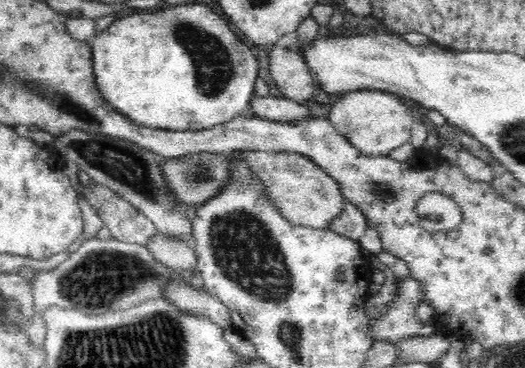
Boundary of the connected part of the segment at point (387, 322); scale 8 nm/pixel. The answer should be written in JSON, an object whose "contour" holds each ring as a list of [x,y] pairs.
{"contour":[[[411,276],[403,280],[397,278],[397,290],[387,310],[379,318],[369,316],[373,342],[387,340],[395,344],[403,339],[429,337],[437,333],[435,325],[421,324],[416,318],[416,308],[423,297],[424,290],[418,280]]]}

